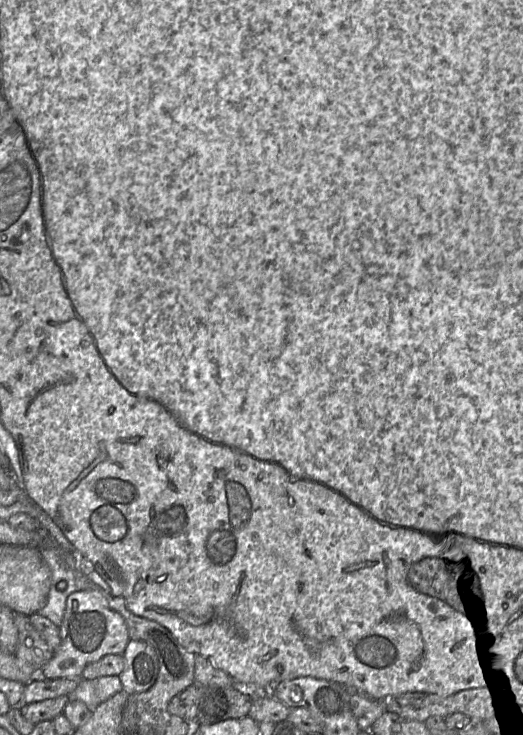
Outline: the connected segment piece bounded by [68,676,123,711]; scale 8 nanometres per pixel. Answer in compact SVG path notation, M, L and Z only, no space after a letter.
M105 676L94 680L82 679L76 690L68 696L85 703L93 711L100 703L122 690L118 676Z

